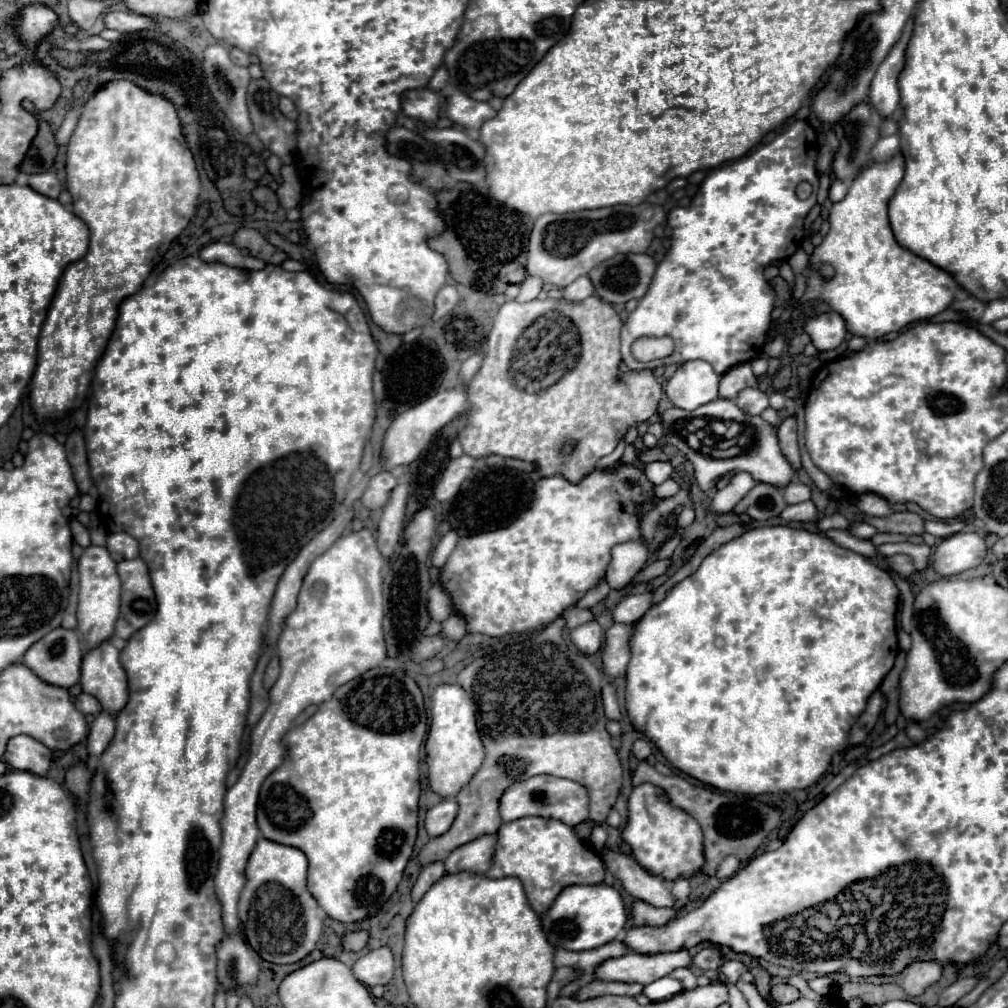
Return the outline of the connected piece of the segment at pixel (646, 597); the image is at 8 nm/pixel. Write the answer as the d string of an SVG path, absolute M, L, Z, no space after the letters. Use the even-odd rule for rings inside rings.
M644 593L644 595L628 595L624 601L620 601L616 605L614 621L622 621L622 623L624 621L626 623L638 621L650 609L650 599L652 599L650 593Z

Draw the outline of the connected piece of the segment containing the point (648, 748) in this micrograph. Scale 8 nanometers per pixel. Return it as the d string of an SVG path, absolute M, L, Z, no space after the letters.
M640 737L634 741L634 747L632 747L632 753L638 757L638 759L646 759L650 753L652 753L652 745L646 737Z

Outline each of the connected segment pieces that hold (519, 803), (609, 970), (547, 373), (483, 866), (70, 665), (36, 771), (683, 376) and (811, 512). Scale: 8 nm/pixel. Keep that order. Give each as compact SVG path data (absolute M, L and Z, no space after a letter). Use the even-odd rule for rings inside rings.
M536 775L526 781L514 783L504 791L500 799L500 815L502 815L502 821L514 821L520 817L538 815L546 819L558 819L574 827L588 819L588 791L584 789L584 785L570 779L560 779L552 775Z
M688 949L672 953L628 953L618 959L608 959L596 969L596 979L600 981L624 981L624 983L652 983L660 977L670 975L678 967L690 965Z
M590 295L584 301L572 303L566 299L534 299L530 303L518 303L518 301L508 301L500 307L494 325L492 325L492 339L488 337L486 349L484 349L484 361L482 367L478 369L478 373L474 375L474 379L468 385L468 401L470 401L470 411L468 411L468 421L466 427L460 431L460 443L466 455L478 459L478 457L486 457L486 455L502 455L502 457L516 457L528 463L534 463L540 475L550 475L550 467L552 467L552 475L554 473L562 473L568 481L578 483L588 471L592 471L598 463L600 457L608 455L614 451L616 441L620 435L626 433L626 429L630 425L638 425L646 419L650 419L656 413L660 395L662 395L662 385L658 381L658 377L654 375L652 369L638 369L638 371L624 371L620 369L622 365L622 355L620 355L620 327L622 321L618 317L618 313L614 311L612 305L608 305L606 301L600 301L600 297ZM564 441L574 441L576 449L570 457L560 457L558 449Z
M484 835L478 837L450 853L450 857L444 861L446 873L474 873L474 875L484 875L490 867L492 853L496 845L496 835Z
M58 627L26 651L24 665L46 683L68 689L80 681L82 657L84 651L76 629Z
M18 735L8 741L4 761L12 769L44 777L52 765L52 751L28 735Z
M686 361L666 385L666 395L684 411L694 411L700 405L706 405L718 399L720 375L706 361Z
M804 501L798 505L788 505L780 519L784 521L814 521L818 517L818 509L814 501Z

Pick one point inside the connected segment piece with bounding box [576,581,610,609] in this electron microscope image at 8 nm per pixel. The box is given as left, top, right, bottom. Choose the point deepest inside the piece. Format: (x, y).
(594, 596)

